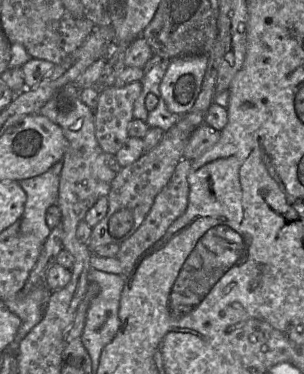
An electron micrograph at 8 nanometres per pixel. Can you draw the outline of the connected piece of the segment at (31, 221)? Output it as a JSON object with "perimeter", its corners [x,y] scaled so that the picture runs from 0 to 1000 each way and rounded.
{"perimeter":[[[197,430],[155,460],[69,484],[53,484],[86,519],[86,543],[66,586],[66,623],[109,628],[138,650],[168,615],[151,599],[151,564],[184,548],[207,433]]]}

